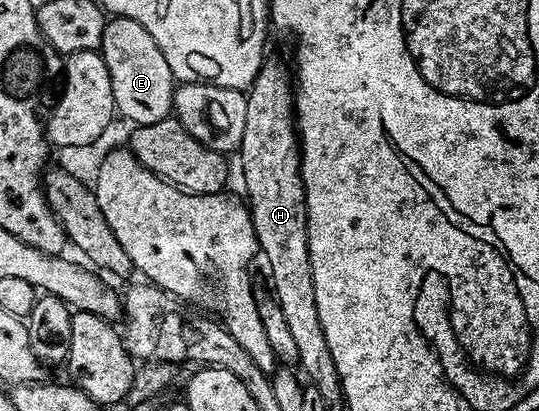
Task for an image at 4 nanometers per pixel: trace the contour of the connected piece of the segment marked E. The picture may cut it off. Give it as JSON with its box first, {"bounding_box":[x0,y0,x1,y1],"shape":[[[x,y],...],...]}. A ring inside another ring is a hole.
{"bounding_box":[100,16,176,126],"shape":[[[111,16],[103,29],[100,48],[108,75],[112,79],[112,95],[117,116],[127,117],[135,126],[163,121],[174,107],[176,82],[168,67],[168,59],[156,47],[156,39],[132,18]]]}

